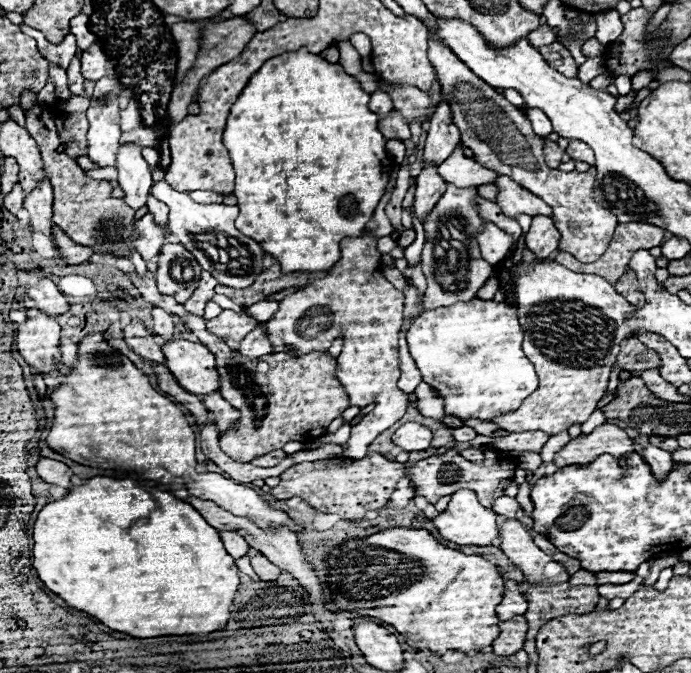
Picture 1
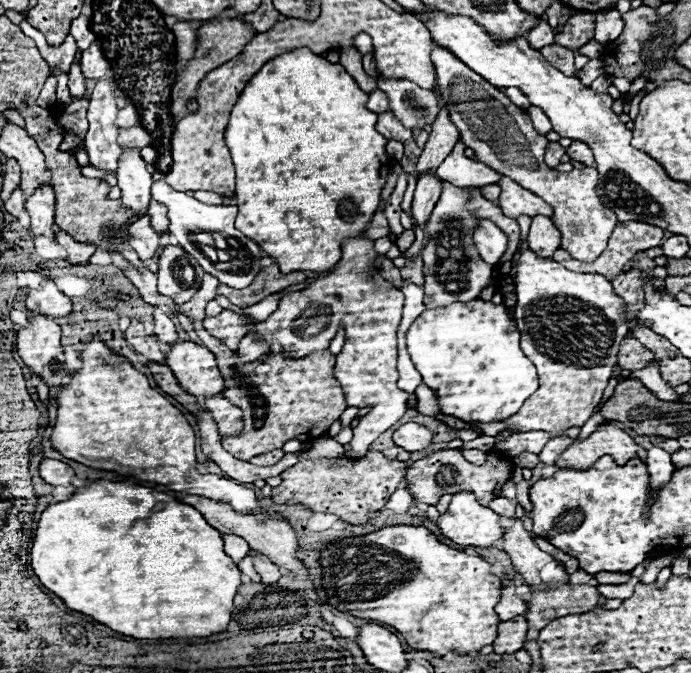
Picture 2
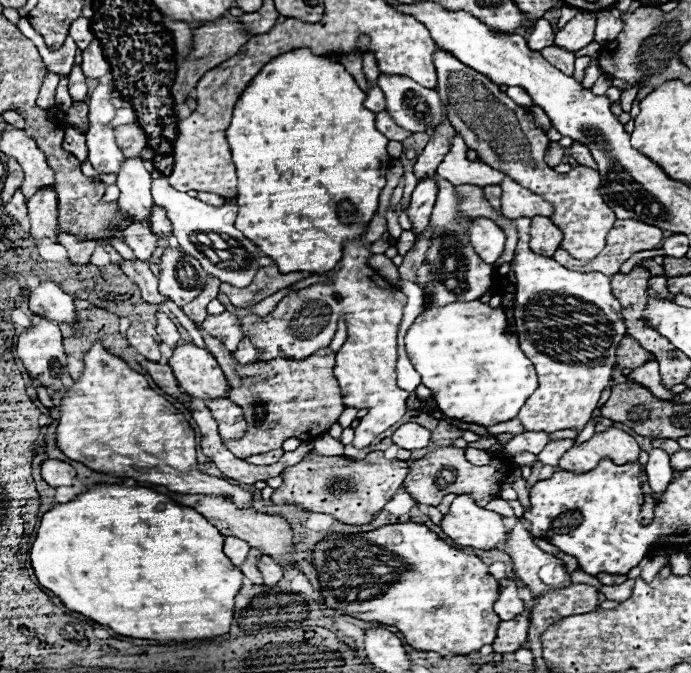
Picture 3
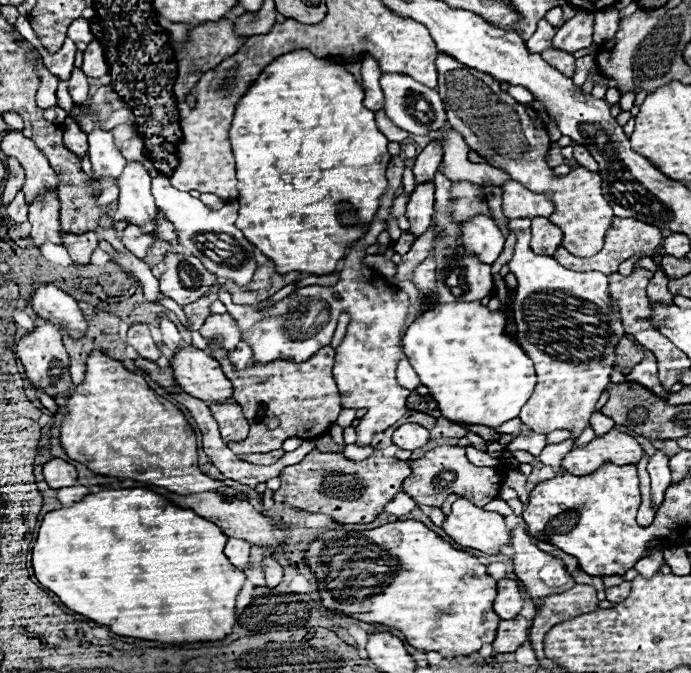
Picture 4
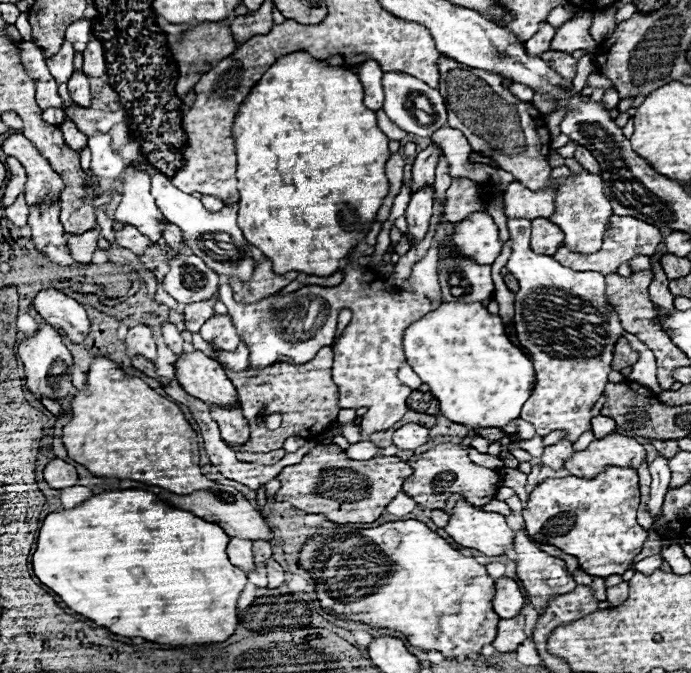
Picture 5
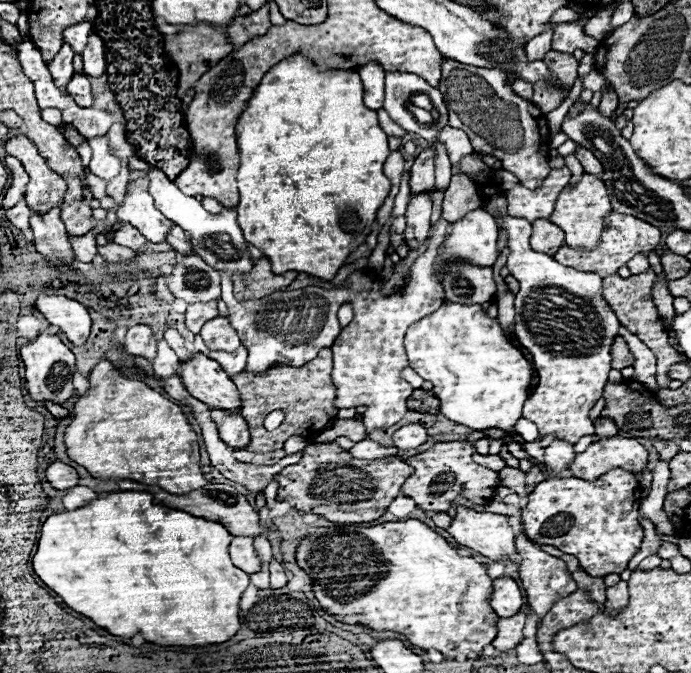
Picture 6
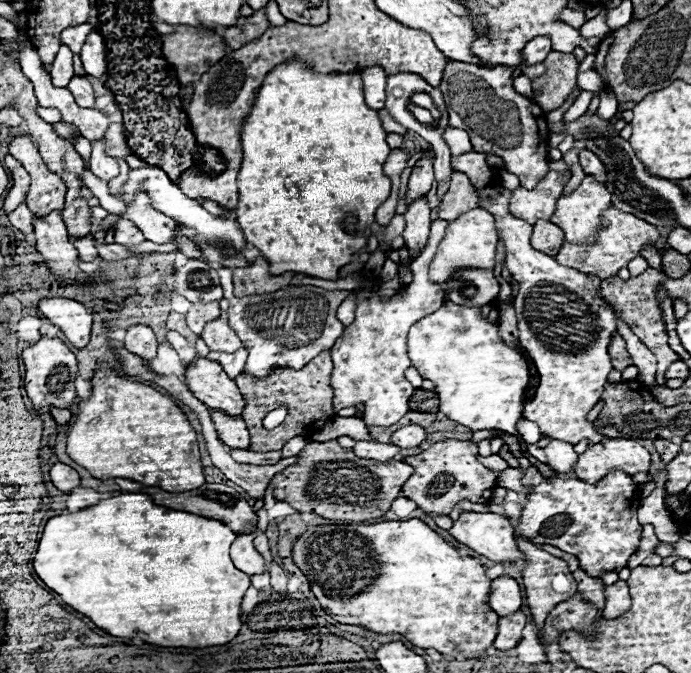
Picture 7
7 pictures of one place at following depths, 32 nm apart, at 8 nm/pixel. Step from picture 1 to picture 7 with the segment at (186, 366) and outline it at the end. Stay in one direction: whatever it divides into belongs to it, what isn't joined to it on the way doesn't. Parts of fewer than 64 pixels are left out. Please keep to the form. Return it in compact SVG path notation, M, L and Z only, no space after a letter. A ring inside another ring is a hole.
M198 358L186 368L190 392L208 408L226 412L228 416L242 416L242 394L226 372L206 358Z

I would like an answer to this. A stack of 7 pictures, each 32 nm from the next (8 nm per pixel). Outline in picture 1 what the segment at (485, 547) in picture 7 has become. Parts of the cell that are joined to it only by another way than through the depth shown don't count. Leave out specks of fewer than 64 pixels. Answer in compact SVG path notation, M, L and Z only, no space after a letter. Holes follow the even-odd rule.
M458 490L434 526L458 546L492 546L498 540L498 514L484 508L472 490Z

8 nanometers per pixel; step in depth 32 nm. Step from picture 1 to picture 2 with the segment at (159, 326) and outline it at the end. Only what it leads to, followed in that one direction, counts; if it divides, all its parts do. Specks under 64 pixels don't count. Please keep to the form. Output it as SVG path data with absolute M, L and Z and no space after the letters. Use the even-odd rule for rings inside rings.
M156 308L156 310L154 310L154 320L156 320L156 324L154 324L156 336L158 336L164 344L176 344L178 334L176 334L176 326L174 326L172 318L170 318L166 312L162 312L160 308Z

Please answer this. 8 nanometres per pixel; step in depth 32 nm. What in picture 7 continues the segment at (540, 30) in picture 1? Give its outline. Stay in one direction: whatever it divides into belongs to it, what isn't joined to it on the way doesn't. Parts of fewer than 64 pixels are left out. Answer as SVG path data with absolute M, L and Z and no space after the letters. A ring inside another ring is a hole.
M536 36L524 48L524 64L540 64L548 56L550 50L552 50L550 38L548 36Z

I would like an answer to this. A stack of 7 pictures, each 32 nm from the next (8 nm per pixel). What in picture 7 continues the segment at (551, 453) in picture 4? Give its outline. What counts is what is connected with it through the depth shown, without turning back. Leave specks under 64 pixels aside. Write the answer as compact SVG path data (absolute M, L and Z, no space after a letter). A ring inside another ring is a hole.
M552 440L546 448L548 456L548 466L560 474L574 472L574 460L578 460L578 454L574 452L572 444L562 442L562 440Z

